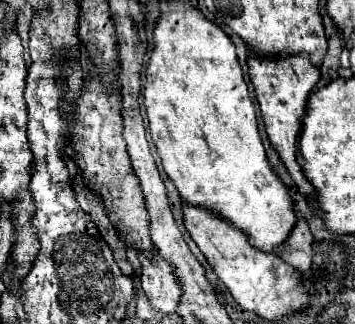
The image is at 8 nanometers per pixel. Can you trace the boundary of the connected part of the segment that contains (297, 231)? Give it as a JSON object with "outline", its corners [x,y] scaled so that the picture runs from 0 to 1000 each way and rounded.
{"outline":[[[839,679],[839,691],[828,698],[806,747],[806,772],[800,784],[789,784],[789,796],[806,802],[817,821],[834,821],[834,833],[868,840],[879,815],[879,747],[885,747],[885,728],[862,679]]]}

